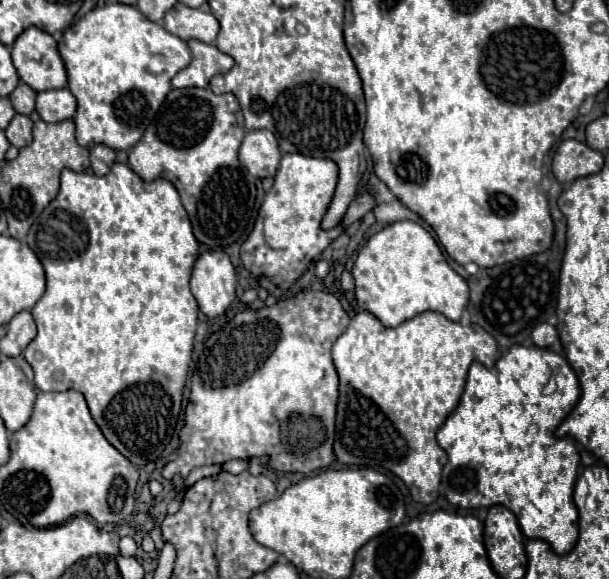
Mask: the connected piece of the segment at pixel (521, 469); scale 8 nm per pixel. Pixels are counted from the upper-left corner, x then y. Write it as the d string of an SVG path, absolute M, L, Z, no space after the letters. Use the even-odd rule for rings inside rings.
M516 344L494 364L494 368L484 368L480 362L472 362L460 404L436 434L440 448L448 454L440 484L448 502L460 508L502 504L516 514L526 538L550 542L556 554L570 552L578 540L578 510L572 492L578 478L580 456L576 442L572 438L558 438L556 428L576 406L578 398L578 376L570 368L568 360L552 350ZM550 376L556 380L556 392L544 396L542 388Z

